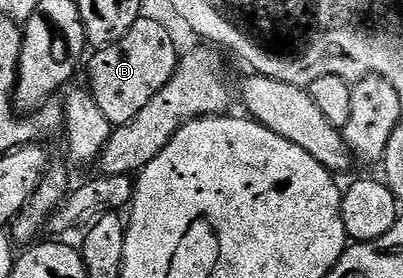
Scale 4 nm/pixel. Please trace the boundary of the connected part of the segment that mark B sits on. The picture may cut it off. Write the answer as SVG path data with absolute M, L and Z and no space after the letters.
M138 19L120 41L95 50L90 59L90 83L88 89L94 95L96 105L104 109L111 125L130 123L168 85L172 73L178 68L179 55L167 29L159 22Z

